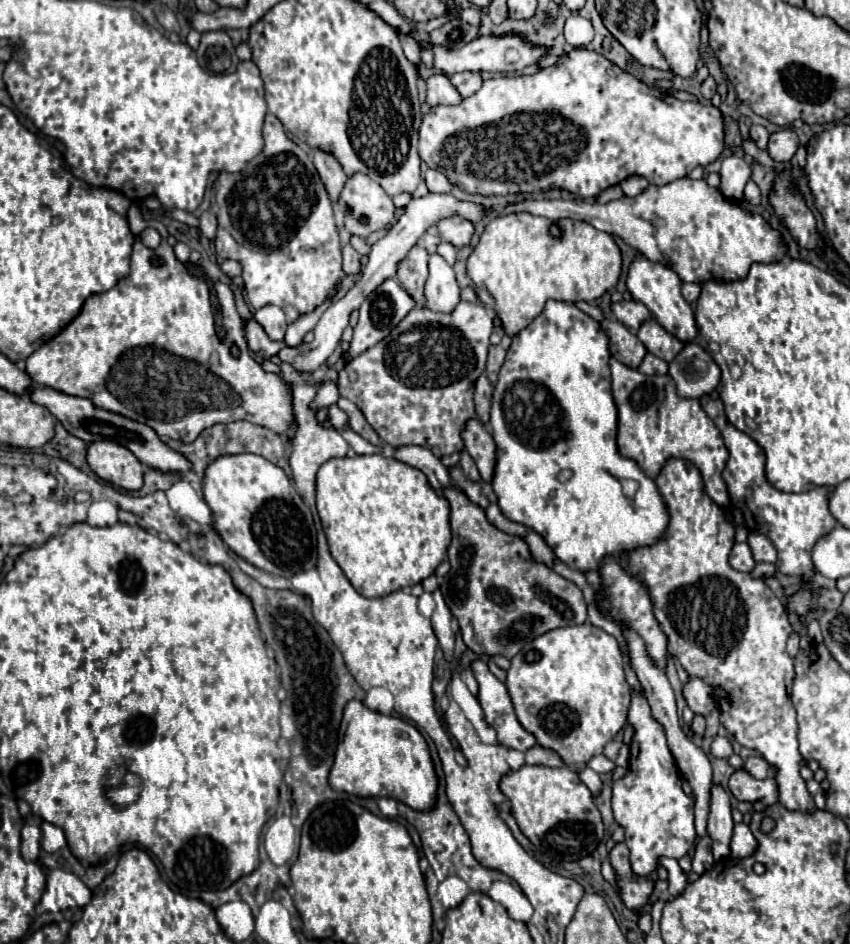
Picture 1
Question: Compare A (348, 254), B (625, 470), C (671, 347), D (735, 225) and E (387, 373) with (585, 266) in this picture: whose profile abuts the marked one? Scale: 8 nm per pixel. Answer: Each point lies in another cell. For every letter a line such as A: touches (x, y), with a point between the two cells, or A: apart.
A: apart
B: touches (540, 311)
C: apart
D: touches (562, 218)
E: touches (487, 309)

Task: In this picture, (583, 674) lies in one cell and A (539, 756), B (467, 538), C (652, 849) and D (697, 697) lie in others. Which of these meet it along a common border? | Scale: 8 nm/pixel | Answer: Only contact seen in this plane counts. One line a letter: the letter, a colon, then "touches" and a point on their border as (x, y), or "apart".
A: touches (552, 752)
B: touches (545, 632)
C: touches (628, 707)
D: apart

